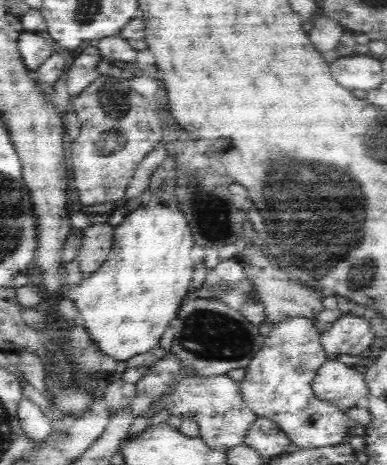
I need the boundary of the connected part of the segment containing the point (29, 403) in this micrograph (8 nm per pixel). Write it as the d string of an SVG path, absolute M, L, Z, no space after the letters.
M24 395L19 404L19 421L22 430L29 439L33 440L33 443L47 441L48 434L54 425L41 411L41 407L37 407L35 402Z

